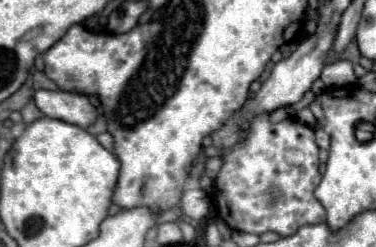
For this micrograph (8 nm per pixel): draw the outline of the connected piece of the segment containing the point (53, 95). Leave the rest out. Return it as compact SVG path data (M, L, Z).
M37 90L35 106L49 118L59 118L63 122L87 128L95 122L95 108L87 96L63 92L63 90Z

